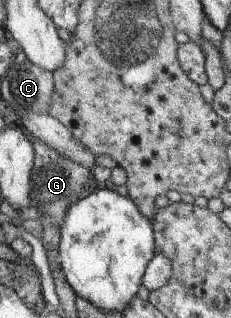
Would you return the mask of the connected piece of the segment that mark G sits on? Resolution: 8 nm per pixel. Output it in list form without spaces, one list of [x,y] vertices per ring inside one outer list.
[[[40,140],[34,141],[33,148],[35,158],[29,195],[31,199],[30,206],[38,207],[38,220],[40,222],[43,215],[51,215],[53,222],[61,223],[65,211],[79,200],[78,195],[86,195],[86,191],[82,191],[82,187],[86,184],[98,184],[95,180],[88,179],[88,169],[59,154]]]

